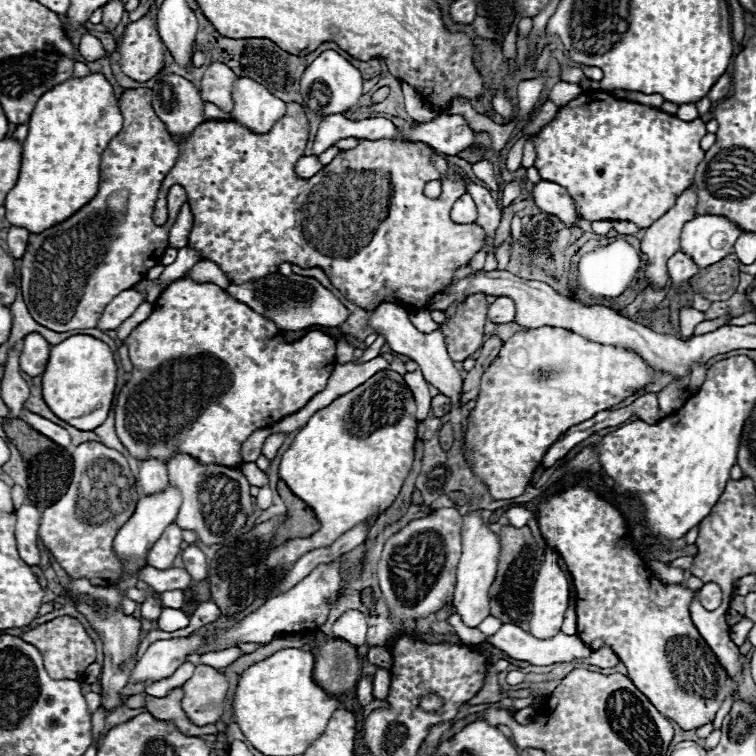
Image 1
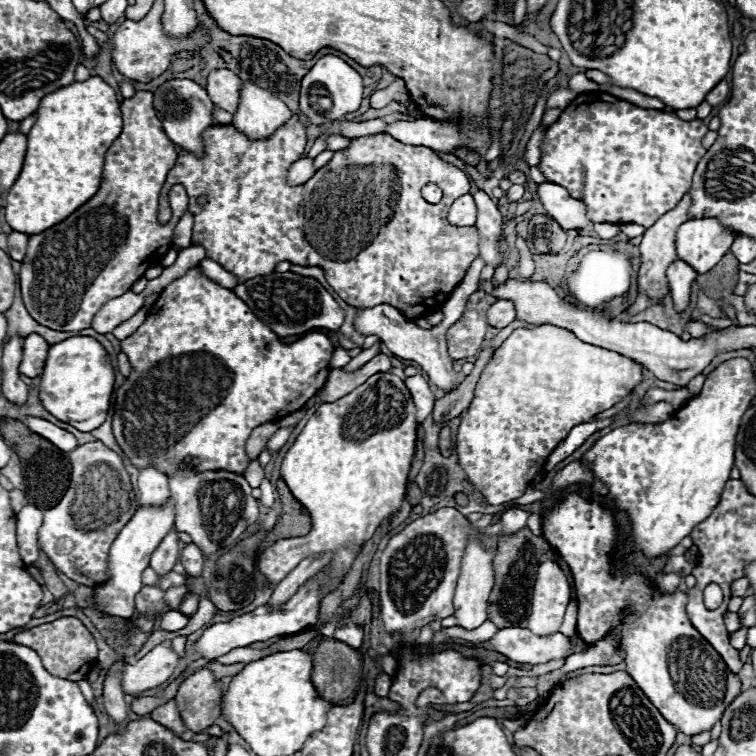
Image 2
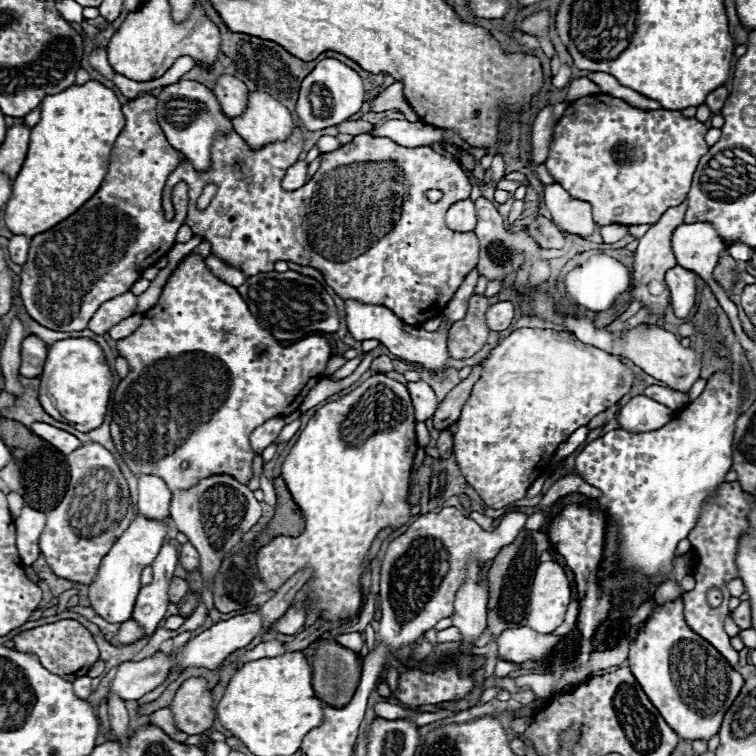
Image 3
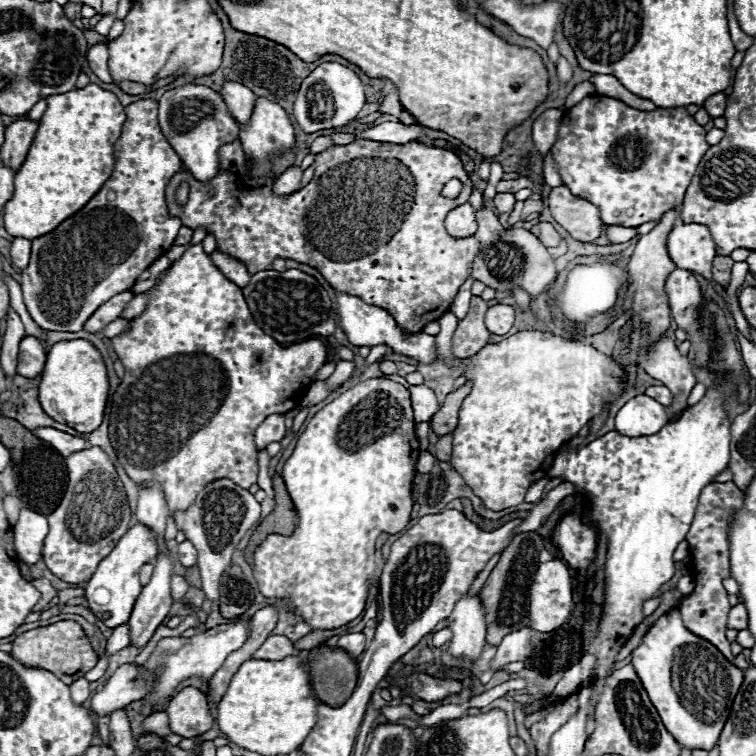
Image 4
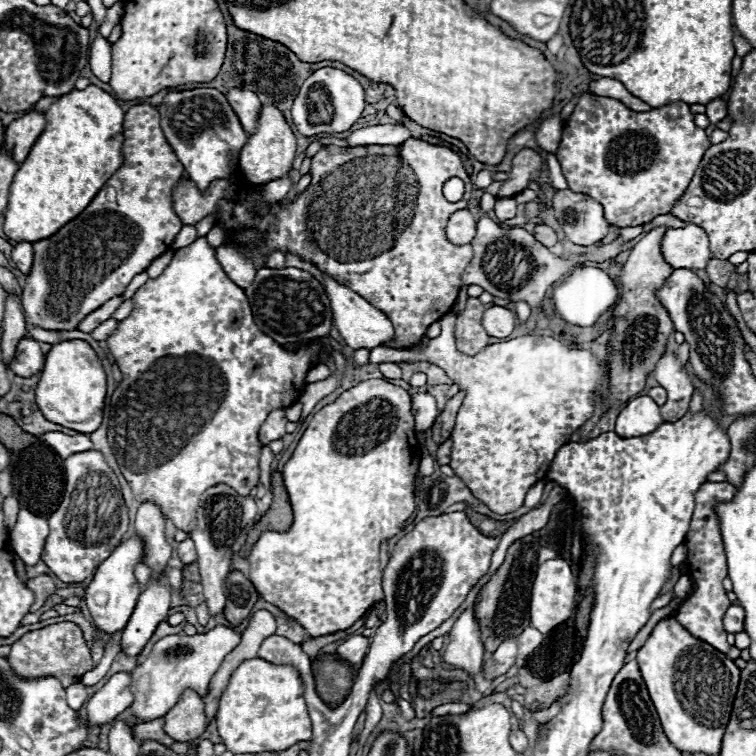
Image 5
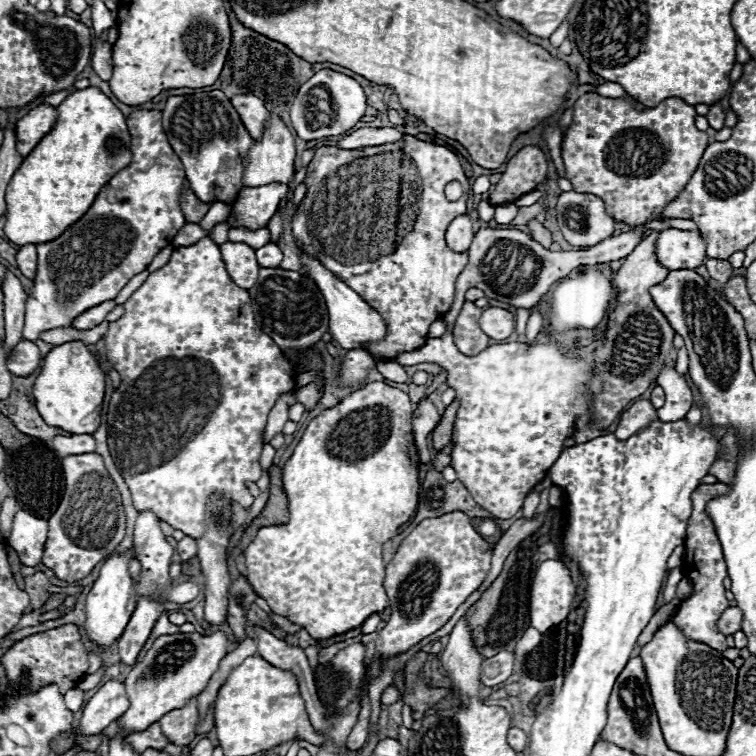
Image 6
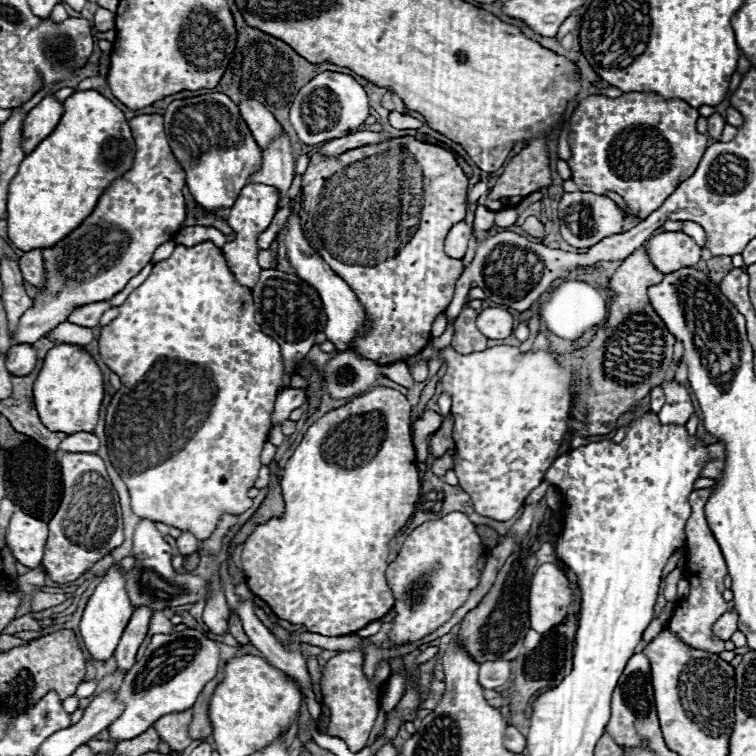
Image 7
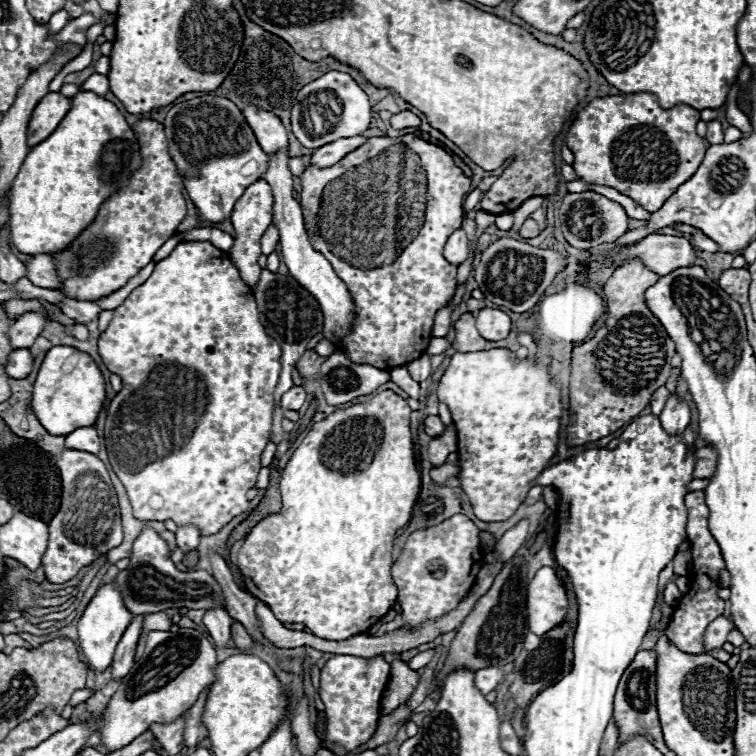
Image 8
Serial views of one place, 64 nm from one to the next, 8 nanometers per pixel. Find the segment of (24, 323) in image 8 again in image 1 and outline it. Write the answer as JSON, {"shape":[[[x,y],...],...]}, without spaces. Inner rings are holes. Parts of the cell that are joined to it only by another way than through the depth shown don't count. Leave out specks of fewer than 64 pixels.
{"shape":[[[132,88],[126,90],[120,98],[120,110],[124,116],[124,128],[118,132],[116,138],[108,144],[106,152],[102,154],[100,164],[100,190],[98,194],[82,206],[74,216],[56,224],[40,234],[30,234],[26,254],[22,258],[22,292],[24,302],[32,314],[32,318],[54,330],[54,332],[68,332],[78,328],[94,328],[98,318],[102,316],[104,306],[120,292],[130,290],[134,284],[144,280],[146,272],[160,264],[160,256],[168,248],[168,232],[170,226],[156,226],[152,220],[154,202],[158,198],[158,190],[162,180],[166,178],[168,170],[176,164],[178,158],[178,144],[168,134],[164,122],[156,118],[152,110],[152,90],[148,88]],[[116,192],[122,194],[122,208],[108,210],[108,198]]]}

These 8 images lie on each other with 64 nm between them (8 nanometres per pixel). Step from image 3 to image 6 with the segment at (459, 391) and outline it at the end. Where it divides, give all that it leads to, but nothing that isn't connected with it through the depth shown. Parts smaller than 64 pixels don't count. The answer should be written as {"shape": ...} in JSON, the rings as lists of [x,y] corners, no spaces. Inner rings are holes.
{"shape":[[[452,402],[446,408],[446,412],[442,414],[440,424],[432,432],[432,444],[438,452],[452,442],[452,426],[454,426],[454,418],[456,418],[456,408],[458,408],[458,402]]]}

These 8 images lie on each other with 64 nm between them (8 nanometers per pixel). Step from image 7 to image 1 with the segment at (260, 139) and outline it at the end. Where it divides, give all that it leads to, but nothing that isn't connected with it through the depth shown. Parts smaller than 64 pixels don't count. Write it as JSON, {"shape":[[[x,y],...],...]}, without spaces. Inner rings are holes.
{"shape":[[[218,62],[210,64],[204,72],[202,86],[200,86],[202,98],[206,102],[216,104],[224,112],[232,112],[232,108],[234,108],[232,86],[234,86],[234,82],[236,82],[236,74],[228,66],[218,64]]]}

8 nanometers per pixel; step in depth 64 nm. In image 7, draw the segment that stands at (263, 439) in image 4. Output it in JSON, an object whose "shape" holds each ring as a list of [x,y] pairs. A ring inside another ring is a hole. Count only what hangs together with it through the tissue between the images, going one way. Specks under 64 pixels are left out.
{"shape":[[[286,388],[286,390],[282,390],[276,398],[272,424],[280,424],[280,422],[288,420],[290,412],[294,408],[300,408],[304,404],[304,400],[306,400],[306,390],[304,388]]]}

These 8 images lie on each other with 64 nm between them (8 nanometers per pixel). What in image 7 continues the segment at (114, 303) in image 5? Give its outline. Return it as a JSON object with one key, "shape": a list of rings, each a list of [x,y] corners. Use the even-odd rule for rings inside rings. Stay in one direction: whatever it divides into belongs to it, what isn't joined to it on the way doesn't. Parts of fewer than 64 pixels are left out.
{"shape":[[[92,302],[92,304],[88,304],[88,306],[78,306],[78,308],[72,310],[72,314],[68,316],[68,322],[80,324],[80,326],[86,326],[86,328],[98,326],[100,316],[102,316],[108,308],[110,308],[108,302]]]}

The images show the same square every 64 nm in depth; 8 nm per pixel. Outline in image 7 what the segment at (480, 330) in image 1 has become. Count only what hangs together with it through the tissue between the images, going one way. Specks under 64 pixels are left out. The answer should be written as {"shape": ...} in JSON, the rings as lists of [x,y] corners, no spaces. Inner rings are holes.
{"shape":[[[466,306],[454,322],[452,348],[460,354],[480,352],[480,350],[488,348],[488,338],[484,338],[476,328],[476,316],[478,316],[478,312]]]}

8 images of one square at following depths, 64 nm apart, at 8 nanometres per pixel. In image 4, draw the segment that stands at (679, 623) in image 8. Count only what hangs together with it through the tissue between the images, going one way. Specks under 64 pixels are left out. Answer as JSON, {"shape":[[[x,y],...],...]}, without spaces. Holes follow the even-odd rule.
{"shape":[[[712,482],[702,490],[692,528],[686,536],[686,542],[690,544],[692,562],[694,562],[696,588],[680,602],[680,614],[682,614],[684,626],[692,634],[712,642],[730,662],[734,662],[734,656],[730,652],[730,642],[726,640],[726,618],[728,618],[730,604],[728,604],[728,592],[724,592],[722,588],[722,580],[730,578],[728,538],[726,538],[728,522],[730,522],[732,510],[742,506],[742,500],[744,500],[744,492],[734,482]]]}

